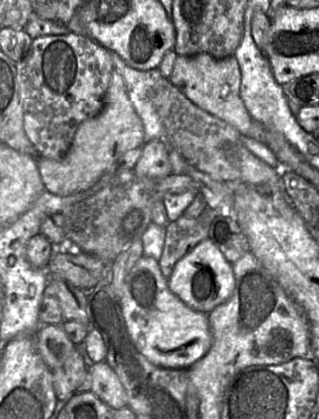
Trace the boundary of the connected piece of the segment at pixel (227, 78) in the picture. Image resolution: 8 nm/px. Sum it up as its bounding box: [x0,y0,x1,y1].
[169,53,266,144]

